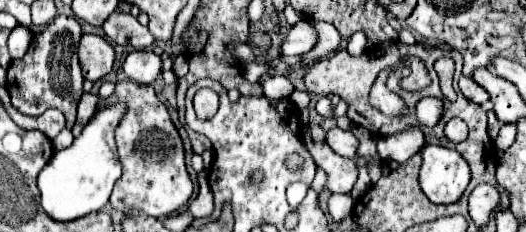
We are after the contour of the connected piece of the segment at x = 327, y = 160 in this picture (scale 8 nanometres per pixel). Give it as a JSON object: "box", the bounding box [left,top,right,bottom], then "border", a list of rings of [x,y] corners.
{"box":[310,142,358,194],"border":[[[326,142],[310,144],[312,158],[328,174],[328,190],[348,194],[358,178],[358,166],[352,158],[338,156]]]}

